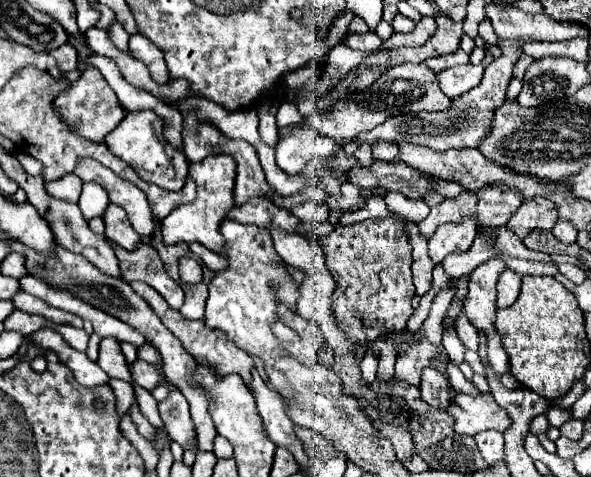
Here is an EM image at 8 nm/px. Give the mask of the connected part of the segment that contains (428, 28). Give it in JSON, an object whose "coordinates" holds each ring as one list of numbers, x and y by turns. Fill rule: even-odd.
{"coordinates":[[422,17,420,23,410,33,394,33,388,41,382,43,382,49,392,47,418,47,424,45,436,33,436,21,432,17]]}

